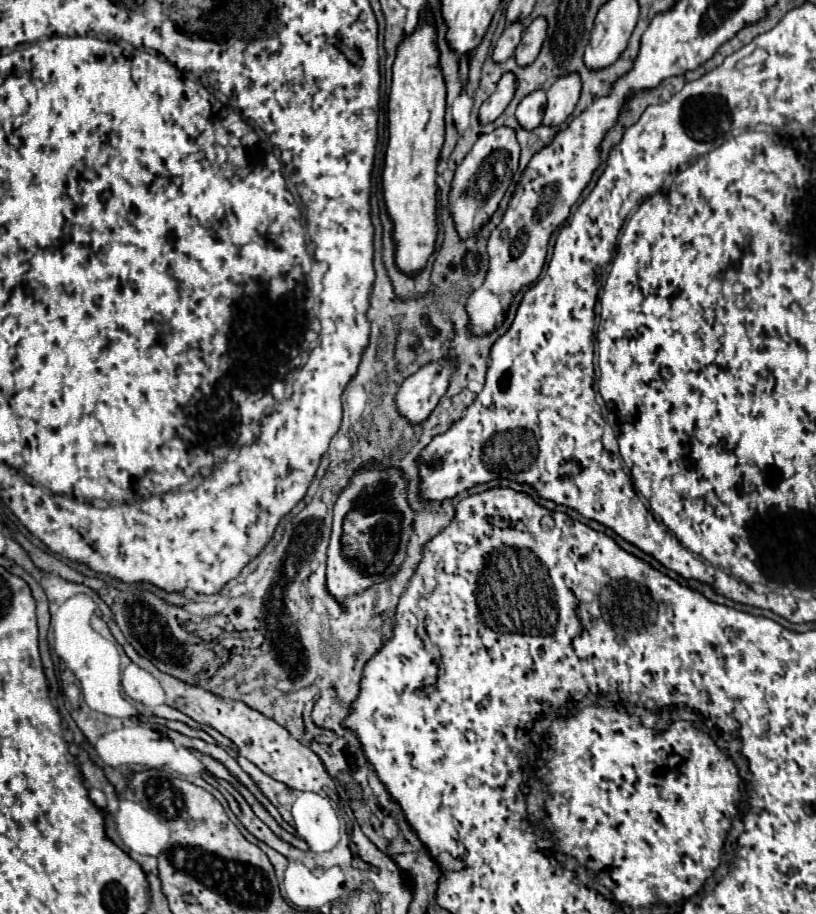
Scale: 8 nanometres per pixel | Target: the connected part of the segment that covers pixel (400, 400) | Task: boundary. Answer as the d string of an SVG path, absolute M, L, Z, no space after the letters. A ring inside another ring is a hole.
M448 357L422 365L400 385L396 395L398 411L410 423L422 423L446 393L450 377L452 361L448 361Z

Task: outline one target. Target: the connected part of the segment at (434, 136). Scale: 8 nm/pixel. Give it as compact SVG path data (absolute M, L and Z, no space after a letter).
M430 13L410 37L404 37L394 61L394 77L388 99L388 133L390 143L386 149L386 163L382 173L382 191L388 217L394 225L392 239L396 245L396 267L416 277L434 253L438 237L436 221L436 165L444 143L444 105L446 87L438 67L436 31L430 25Z

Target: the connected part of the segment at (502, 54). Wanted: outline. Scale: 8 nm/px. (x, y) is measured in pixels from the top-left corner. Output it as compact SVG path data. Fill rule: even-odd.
M520 21L510 23L510 25L504 29L502 37L498 39L498 43L496 43L496 47L494 47L494 59L496 59L496 61L506 61L508 57L514 55L514 49L516 49L516 45L518 45L520 39L522 39L522 31L524 31L524 27L522 27Z

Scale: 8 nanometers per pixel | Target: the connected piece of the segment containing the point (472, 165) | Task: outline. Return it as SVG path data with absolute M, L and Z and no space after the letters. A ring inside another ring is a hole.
M498 127L492 133L480 135L472 151L456 169L450 191L450 213L456 221L456 231L460 233L462 239L472 237L498 209L498 203L502 201L518 169L518 157L520 145L516 141L516 131L512 127Z

